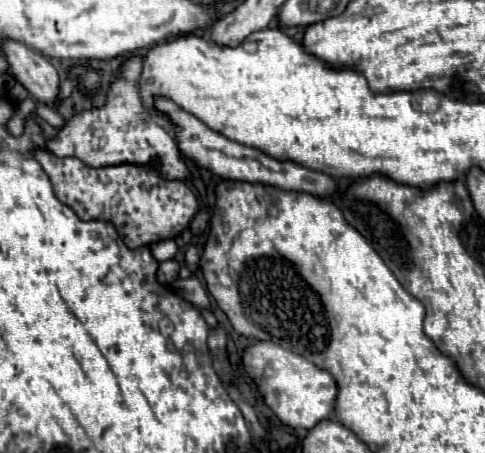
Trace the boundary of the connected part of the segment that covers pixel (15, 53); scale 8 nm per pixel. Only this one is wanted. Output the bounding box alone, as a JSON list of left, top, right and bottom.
[2,40,60,106]

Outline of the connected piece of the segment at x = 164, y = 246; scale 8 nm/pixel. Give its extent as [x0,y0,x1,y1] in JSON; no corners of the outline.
[152,240,178,262]

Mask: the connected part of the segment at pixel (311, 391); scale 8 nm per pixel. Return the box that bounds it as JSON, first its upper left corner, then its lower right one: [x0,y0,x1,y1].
[242,340,338,430]

